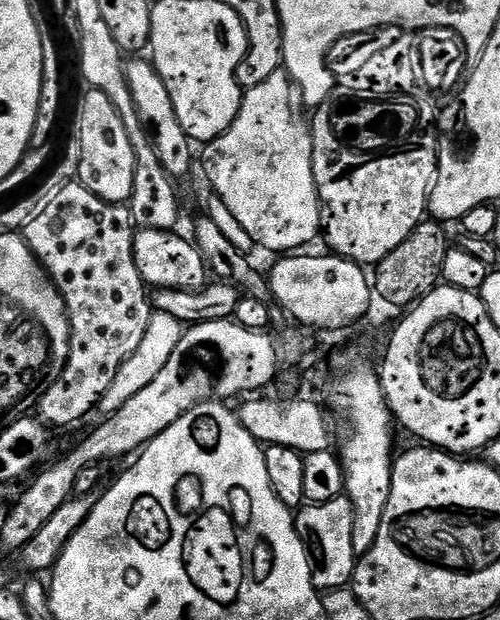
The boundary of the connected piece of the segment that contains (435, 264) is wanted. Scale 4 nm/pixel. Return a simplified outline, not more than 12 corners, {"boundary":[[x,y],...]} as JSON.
{"boundary":[[424,219],[374,265],[373,288],[411,306],[436,288],[446,227]]}

